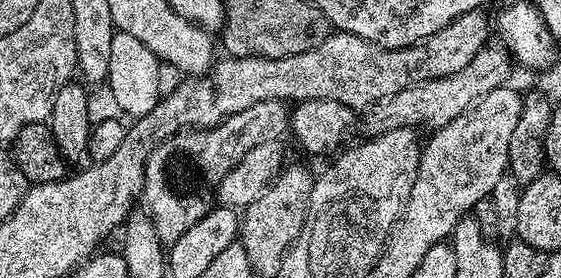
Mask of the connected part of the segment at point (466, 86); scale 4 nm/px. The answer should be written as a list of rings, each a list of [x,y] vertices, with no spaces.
[[[488,43],[481,51],[477,51],[477,55],[473,55],[473,59],[469,59],[466,67],[461,67],[461,71],[441,79],[423,81],[420,85],[411,85],[397,95],[370,106],[365,113],[368,134],[378,135],[395,129],[420,127],[419,125],[428,125],[428,130],[431,131],[442,129],[466,109],[470,109],[476,101],[489,95],[489,91],[504,88],[508,84],[507,76],[511,73],[511,65],[513,66],[513,58],[502,44]]]

